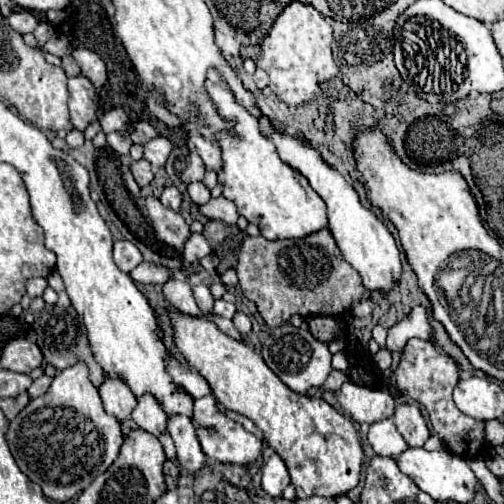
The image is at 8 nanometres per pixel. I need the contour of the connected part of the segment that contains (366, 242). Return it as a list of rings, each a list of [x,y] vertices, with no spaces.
[[[261,116],[261,132],[273,140],[281,160],[287,162],[289,166],[293,166],[295,170],[299,170],[309,180],[311,188],[327,204],[327,210],[329,210],[329,230],[335,236],[337,246],[339,246],[343,258],[361,274],[363,286],[369,292],[373,292],[373,290],[377,290],[381,294],[391,292],[391,288],[401,278],[401,258],[399,258],[397,244],[395,244],[391,232],[385,228],[385,224],[369,208],[365,208],[359,202],[359,196],[353,190],[353,186],[349,186],[345,182],[345,178],[337,170],[327,166],[321,160],[321,156],[319,156],[319,152],[315,148],[307,146],[299,138],[293,138],[289,134],[273,128],[271,122],[265,116]]]

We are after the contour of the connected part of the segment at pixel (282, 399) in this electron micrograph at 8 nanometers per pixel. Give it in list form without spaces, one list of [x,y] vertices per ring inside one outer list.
[[[171,312],[175,344],[185,360],[209,382],[213,396],[227,410],[247,416],[265,436],[267,444],[285,458],[297,498],[335,498],[353,490],[363,466],[363,448],[353,422],[329,406],[323,398],[291,392],[247,344],[223,334],[207,318],[191,318]]]

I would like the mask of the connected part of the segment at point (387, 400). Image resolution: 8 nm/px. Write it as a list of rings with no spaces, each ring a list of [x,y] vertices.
[[[345,382],[337,392],[341,408],[359,424],[373,424],[393,416],[395,402],[387,390],[369,390],[353,382]]]

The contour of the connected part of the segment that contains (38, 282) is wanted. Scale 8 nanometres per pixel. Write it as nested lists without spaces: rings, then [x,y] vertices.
[[[29,278],[27,280],[27,296],[29,298],[41,296],[45,288],[47,288],[47,280],[45,278]]]

